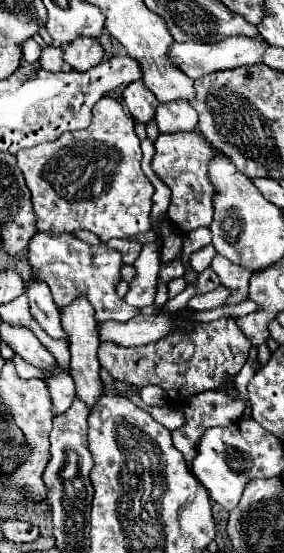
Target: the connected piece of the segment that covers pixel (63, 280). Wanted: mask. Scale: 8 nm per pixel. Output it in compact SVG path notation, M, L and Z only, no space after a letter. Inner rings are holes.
M38 232L28 246L28 262L32 268L32 276L38 282L46 282L50 286L56 304L68 306L78 296L86 296L88 302L94 306L94 318L98 324L104 320L128 322L130 318L140 314L138 308L132 310L132 306L116 294L116 284L122 280L122 258L120 252L110 250L106 244L90 246L70 232Z

